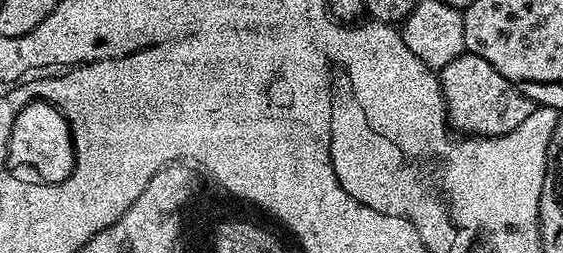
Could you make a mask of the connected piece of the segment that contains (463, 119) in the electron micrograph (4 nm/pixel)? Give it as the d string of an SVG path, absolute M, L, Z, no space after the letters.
M465 53L440 70L442 96L446 99L446 118L455 132L466 137L507 135L534 112L535 103L518 92L484 57Z

